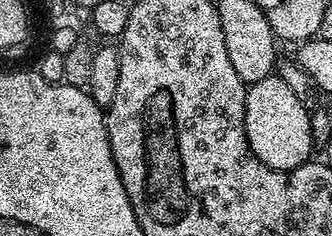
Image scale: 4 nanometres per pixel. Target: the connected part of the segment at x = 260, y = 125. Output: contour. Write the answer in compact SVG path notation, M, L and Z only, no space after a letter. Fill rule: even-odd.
M274 74L263 78L263 82L248 85L245 94L245 133L254 154L267 166L289 172L298 168L314 155L311 138L310 111L303 102L295 98L294 91Z

